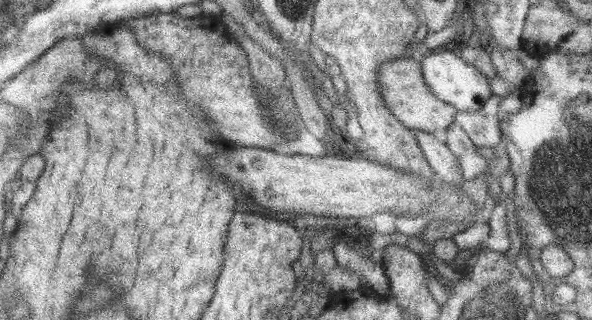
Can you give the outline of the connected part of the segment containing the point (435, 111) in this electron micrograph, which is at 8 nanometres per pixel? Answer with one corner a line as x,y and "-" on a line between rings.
418,57
394,58
378,66
378,92
391,115
406,129
441,135
454,122
457,110
438,100
424,84

